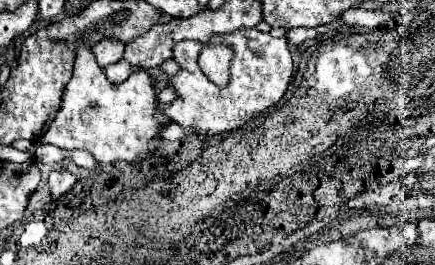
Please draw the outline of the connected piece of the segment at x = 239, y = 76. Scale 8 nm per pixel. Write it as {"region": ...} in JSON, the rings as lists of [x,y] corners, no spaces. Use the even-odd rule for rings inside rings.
{"region":[[[243,28],[233,34],[223,34],[223,38],[221,34],[213,34],[209,44],[223,44],[233,50],[229,84],[219,88],[199,68],[197,60],[205,46],[203,42],[177,42],[173,48],[173,60],[181,66],[181,70],[167,84],[175,90],[177,98],[165,110],[165,116],[191,134],[215,136],[241,128],[251,116],[263,112],[283,98],[293,76],[293,54],[285,38],[273,38],[269,32],[261,32],[257,28]]]}

